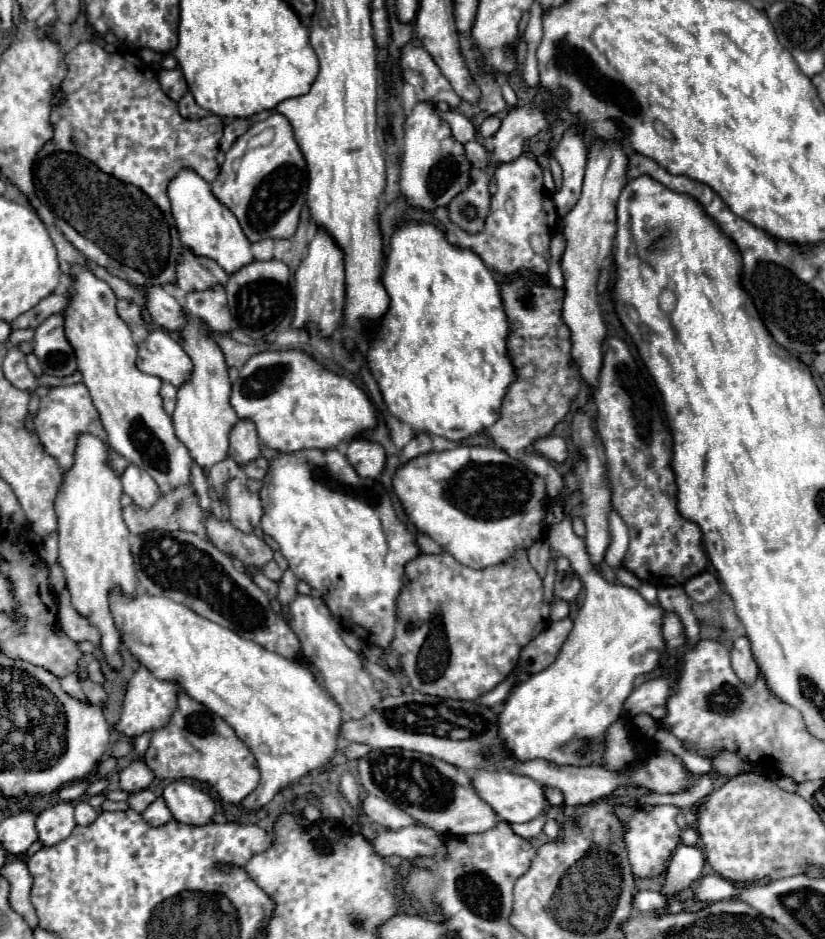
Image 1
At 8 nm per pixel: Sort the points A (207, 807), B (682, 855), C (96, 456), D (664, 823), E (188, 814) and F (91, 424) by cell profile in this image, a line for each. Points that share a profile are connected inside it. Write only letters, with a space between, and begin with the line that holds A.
A E
B
C
D
F

